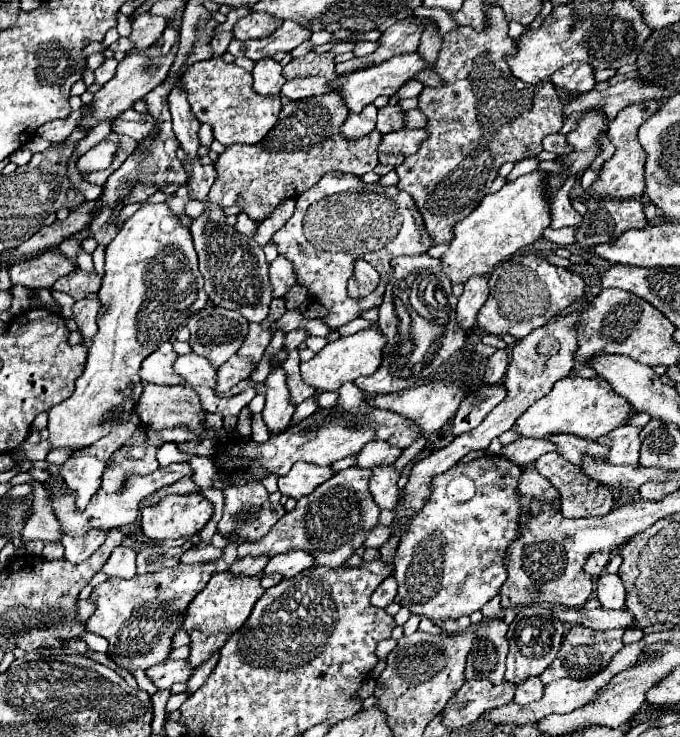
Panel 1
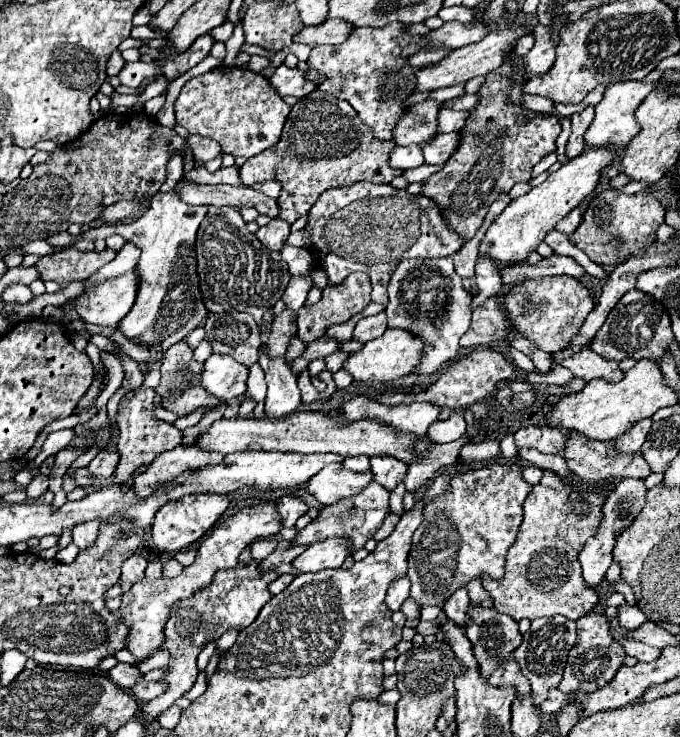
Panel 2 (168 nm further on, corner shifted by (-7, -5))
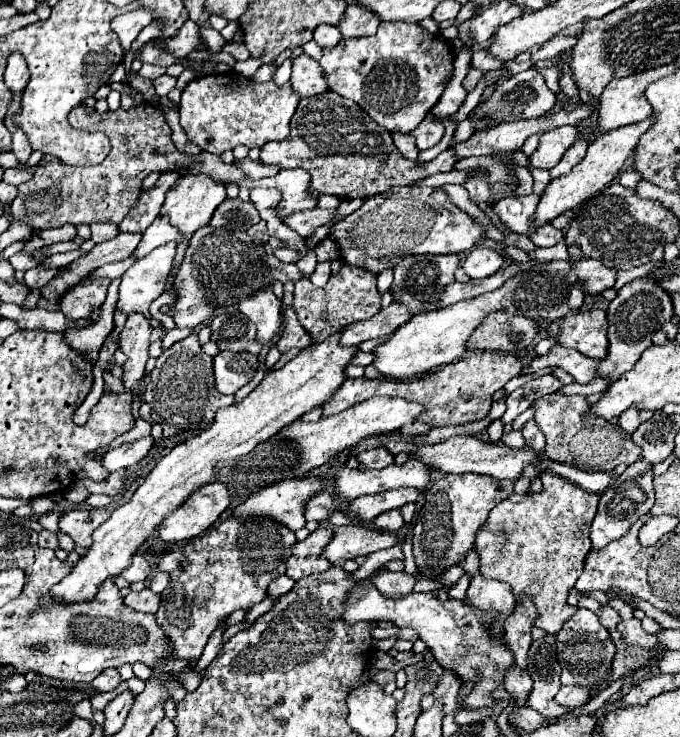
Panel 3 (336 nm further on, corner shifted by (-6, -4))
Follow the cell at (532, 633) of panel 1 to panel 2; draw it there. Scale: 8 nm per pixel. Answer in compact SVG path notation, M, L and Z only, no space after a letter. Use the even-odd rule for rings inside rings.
M562 615L534 619L530 629L524 633L524 639L522 639L520 647L514 651L514 655L518 659L522 675L526 675L526 679L530 681L532 699L536 705L546 699L548 689L558 687L558 683L562 679L564 665L566 665L568 651L574 645L574 641L576 641L576 621L566 619Z

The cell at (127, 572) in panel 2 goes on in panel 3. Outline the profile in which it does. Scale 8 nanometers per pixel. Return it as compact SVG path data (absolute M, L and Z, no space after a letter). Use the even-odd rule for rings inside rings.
M135 554L131 566L125 572L121 572L121 576L125 580L129 580L129 582L141 582L141 580L145 582L149 578L149 574L151 574L151 568L149 568L147 560L143 556L139 556L139 554Z

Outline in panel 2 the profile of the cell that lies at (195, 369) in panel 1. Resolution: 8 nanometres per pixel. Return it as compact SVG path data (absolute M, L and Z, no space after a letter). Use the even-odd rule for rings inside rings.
M212 355L204 361L200 383L218 399L228 401L246 393L248 369L230 359L230 355Z

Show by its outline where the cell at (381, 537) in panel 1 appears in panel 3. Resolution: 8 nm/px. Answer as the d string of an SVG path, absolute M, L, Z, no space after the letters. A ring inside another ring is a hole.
M389 510L389 512L383 512L379 514L375 520L373 520L375 528L379 528L381 532L397 532L401 526L403 526L403 516L399 510Z

